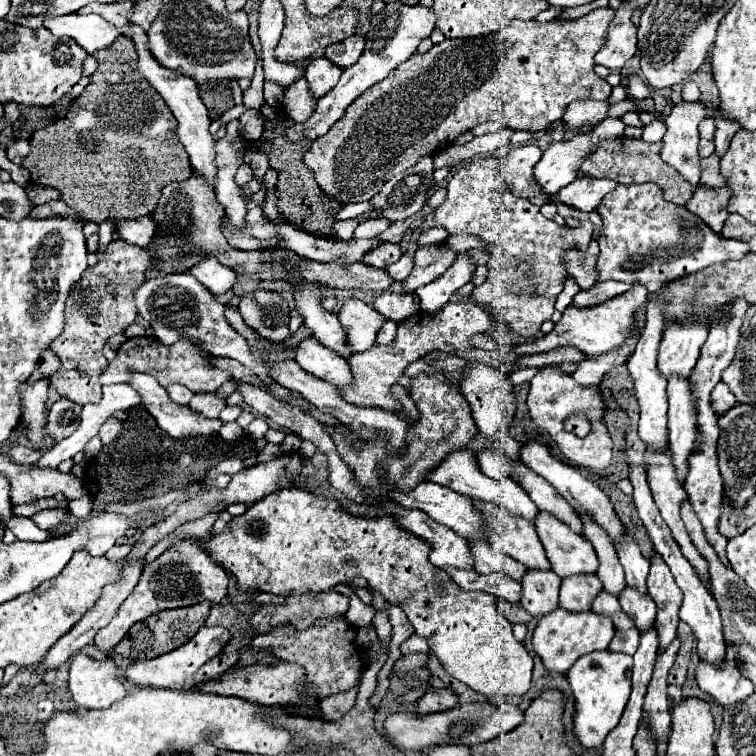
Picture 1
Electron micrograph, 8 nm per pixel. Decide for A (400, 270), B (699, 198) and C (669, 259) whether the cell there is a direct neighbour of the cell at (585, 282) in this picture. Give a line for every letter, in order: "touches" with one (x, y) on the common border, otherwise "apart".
A: apart
B: apart
C: touches (596, 259)

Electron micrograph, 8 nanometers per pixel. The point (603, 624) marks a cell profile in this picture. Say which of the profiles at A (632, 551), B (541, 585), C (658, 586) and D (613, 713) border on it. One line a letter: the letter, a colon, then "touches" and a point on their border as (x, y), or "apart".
A: apart
B: touches (549, 612)
C: apart
D: touches (584, 655)

